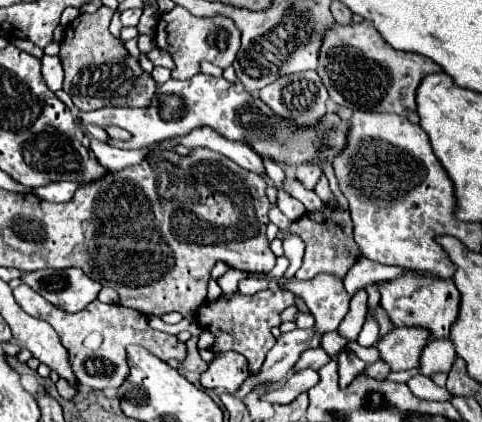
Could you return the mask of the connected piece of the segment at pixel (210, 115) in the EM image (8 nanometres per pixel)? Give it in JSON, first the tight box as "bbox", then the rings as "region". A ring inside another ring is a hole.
{"bbox":[81,73,349,165],"region":[[[197,73],[191,79],[169,79],[157,87],[157,97],[149,107],[101,107],[89,113],[81,113],[81,123],[93,123],[97,127],[117,125],[133,135],[133,147],[141,149],[165,139],[183,137],[197,127],[213,127],[219,135],[249,145],[259,157],[271,159],[279,165],[301,163],[333,163],[333,159],[347,147],[349,121],[339,113],[325,113],[319,121],[319,133],[303,133],[303,129],[291,125],[291,121],[271,113],[271,109],[253,93],[245,91],[241,83],[229,83],[225,77],[213,77]],[[161,95],[167,95],[167,103],[161,111]]]}

